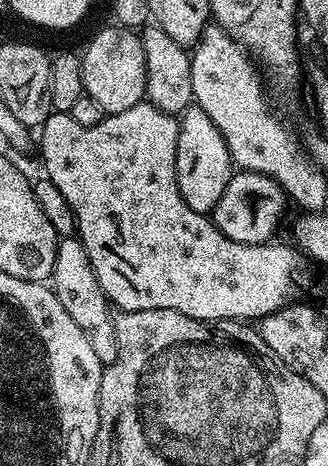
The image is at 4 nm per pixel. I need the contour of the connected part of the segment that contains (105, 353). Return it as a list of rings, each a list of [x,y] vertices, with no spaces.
[[[79,237],[60,238],[56,244],[56,259],[50,285],[58,296],[58,304],[66,308],[70,320],[82,328],[82,336],[86,336],[102,363],[109,363],[118,356],[118,340],[114,332],[114,310],[108,298],[102,292],[102,284],[98,284],[98,276],[94,276],[94,268],[90,256],[86,256],[86,248]]]

